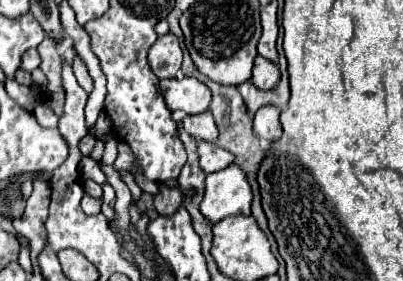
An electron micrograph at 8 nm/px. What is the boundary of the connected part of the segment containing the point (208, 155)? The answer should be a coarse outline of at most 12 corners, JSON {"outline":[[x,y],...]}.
{"outline":[[197,142],[199,164],[211,174],[233,162],[213,142]]}

